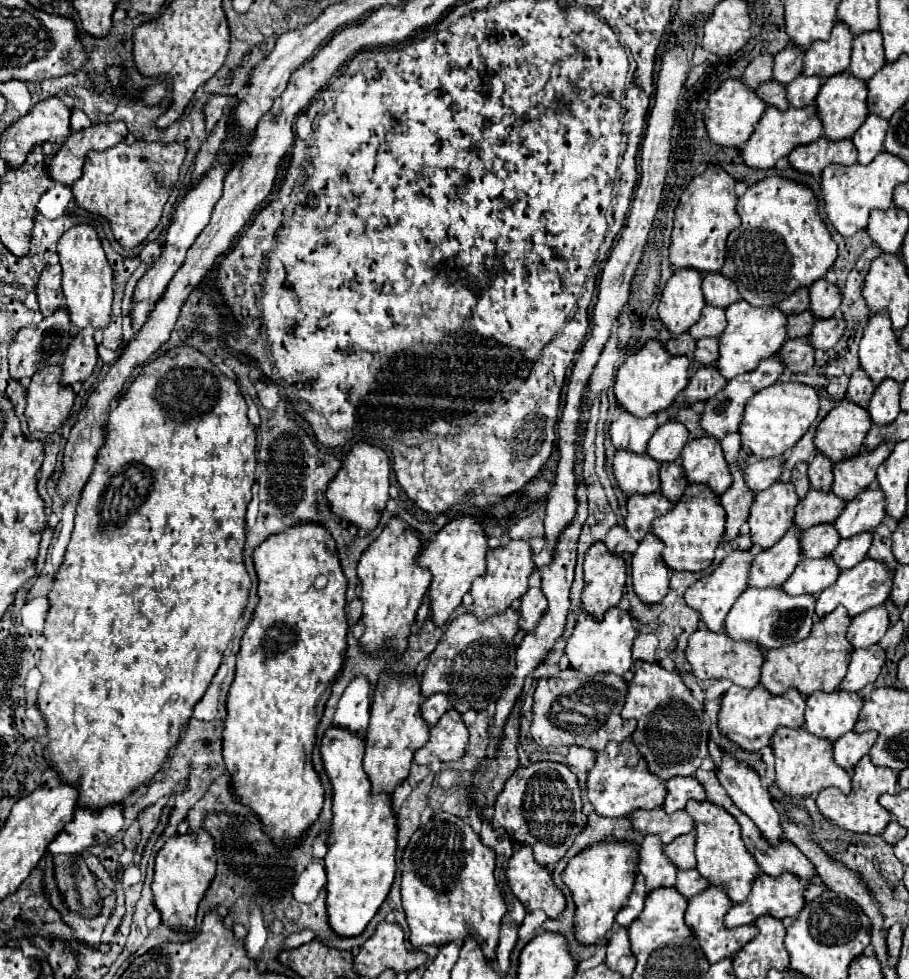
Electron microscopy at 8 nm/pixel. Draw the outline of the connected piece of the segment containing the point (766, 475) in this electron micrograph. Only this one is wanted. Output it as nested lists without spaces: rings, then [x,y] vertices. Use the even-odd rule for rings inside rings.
[[[762,459],[744,469],[744,481],[748,483],[748,489],[752,493],[758,493],[768,489],[772,483],[776,483],[780,473],[782,473],[782,461]]]

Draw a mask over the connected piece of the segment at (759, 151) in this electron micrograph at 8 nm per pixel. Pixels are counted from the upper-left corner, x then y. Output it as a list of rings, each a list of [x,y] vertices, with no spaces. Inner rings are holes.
[[[814,105],[804,107],[804,109],[790,107],[788,111],[778,111],[776,107],[768,107],[764,111],[756,131],[752,133],[752,137],[744,145],[742,159],[752,169],[772,169],[776,165],[776,161],[790,155],[790,151],[794,147],[808,145],[808,143],[820,139],[820,135],[822,135],[822,123],[814,111]]]

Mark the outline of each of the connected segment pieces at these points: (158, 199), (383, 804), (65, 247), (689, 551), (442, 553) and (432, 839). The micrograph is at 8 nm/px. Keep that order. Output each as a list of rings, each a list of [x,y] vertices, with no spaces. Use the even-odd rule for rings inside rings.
[[[140,139],[132,147],[118,143],[108,151],[90,151],[84,163],[84,175],[72,185],[72,195],[82,209],[106,217],[116,241],[124,249],[132,249],[160,223],[162,207],[178,181],[178,169],[184,157],[186,147],[176,141],[146,143]]]
[[[330,727],[322,737],[320,755],[332,783],[332,831],[324,857],[328,925],[338,937],[356,937],[366,929],[392,887],[398,827],[390,807],[390,795],[370,793],[370,781],[362,769],[364,739]]]
[[[76,225],[68,229],[58,241],[58,257],[62,265],[62,293],[70,321],[80,329],[88,325],[94,329],[104,329],[110,323],[114,275],[96,229],[90,225]]]
[[[688,485],[682,499],[662,517],[654,519],[652,533],[664,543],[662,561],[674,571],[704,571],[714,561],[714,551],[724,535],[726,513],[720,499],[706,485]]]
[[[466,515],[456,517],[444,529],[440,529],[434,539],[422,549],[418,557],[418,565],[432,573],[432,583],[428,589],[430,599],[430,619],[436,627],[442,627],[452,611],[462,603],[462,597],[470,591],[470,585],[476,577],[486,573],[486,541],[488,537],[482,533],[482,525],[478,519]]]
[[[436,813],[426,827],[420,827],[418,833],[412,835],[408,847],[404,849],[402,861],[402,903],[410,929],[410,943],[414,947],[446,945],[464,943],[466,937],[474,937],[480,941],[486,961],[494,961],[498,931],[502,915],[506,913],[506,903],[494,881],[494,851],[490,847],[484,847],[480,837],[460,817],[454,817],[450,813]]]

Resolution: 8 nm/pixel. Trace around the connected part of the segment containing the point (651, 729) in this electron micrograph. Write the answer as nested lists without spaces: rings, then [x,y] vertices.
[[[636,661],[634,663],[636,673],[634,679],[628,683],[628,695],[626,703],[622,709],[624,719],[636,719],[636,731],[632,737],[632,743],[638,747],[640,755],[646,759],[652,775],[658,775],[658,779],[672,779],[672,777],[688,777],[694,775],[696,769],[700,767],[702,759],[708,755],[706,743],[708,743],[708,731],[706,731],[706,717],[704,717],[704,707],[694,699],[690,689],[684,685],[682,675],[676,671],[664,671],[658,663],[646,663],[646,661]]]

